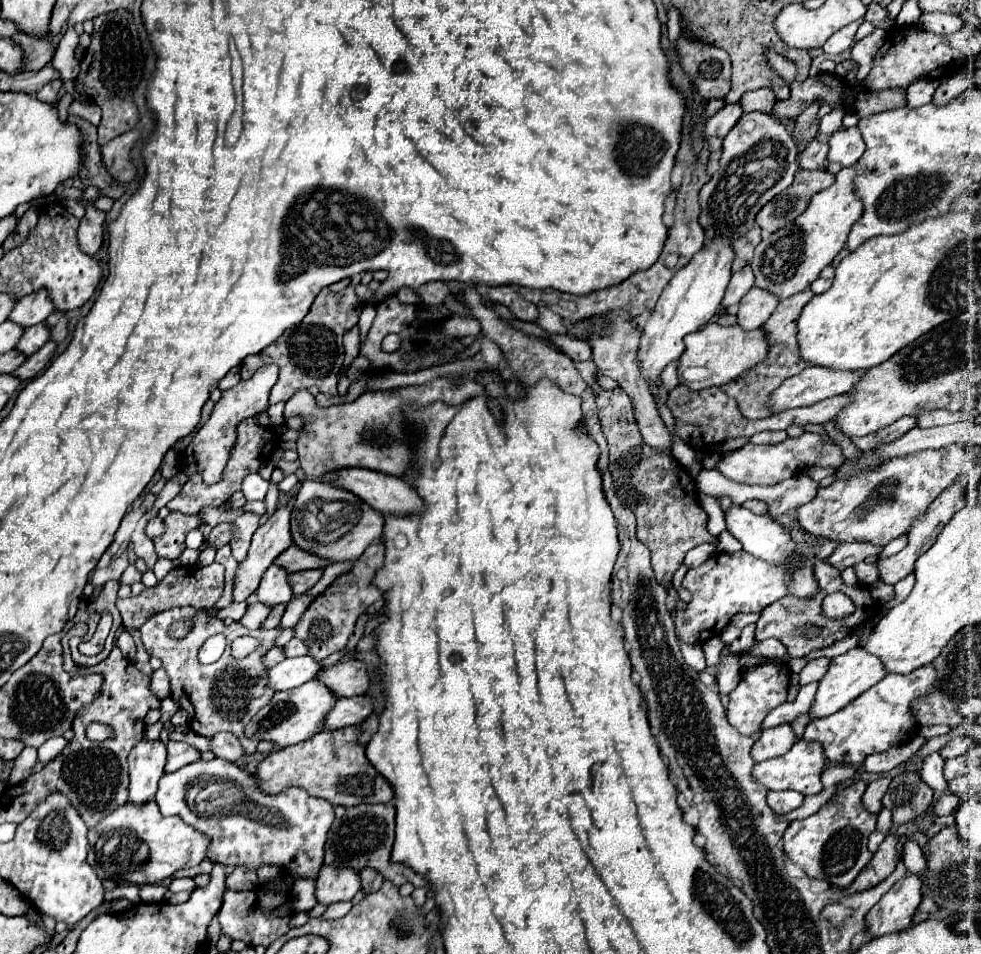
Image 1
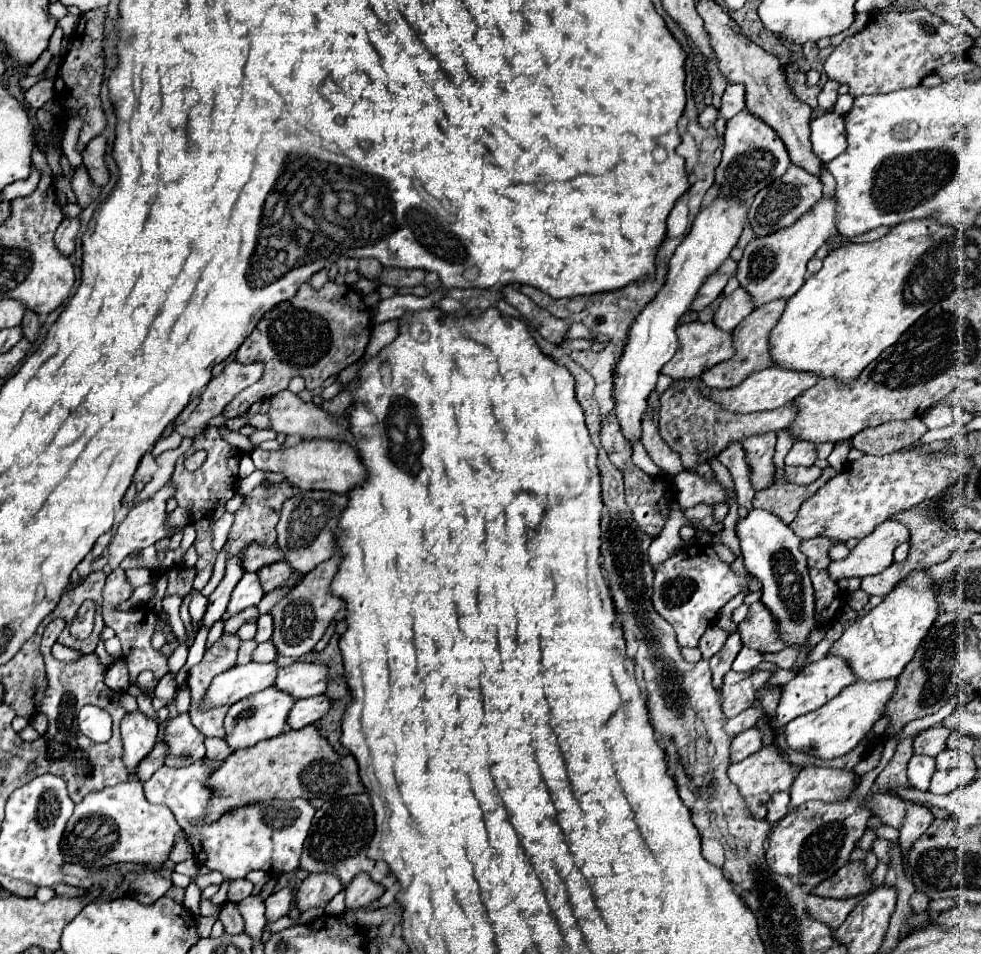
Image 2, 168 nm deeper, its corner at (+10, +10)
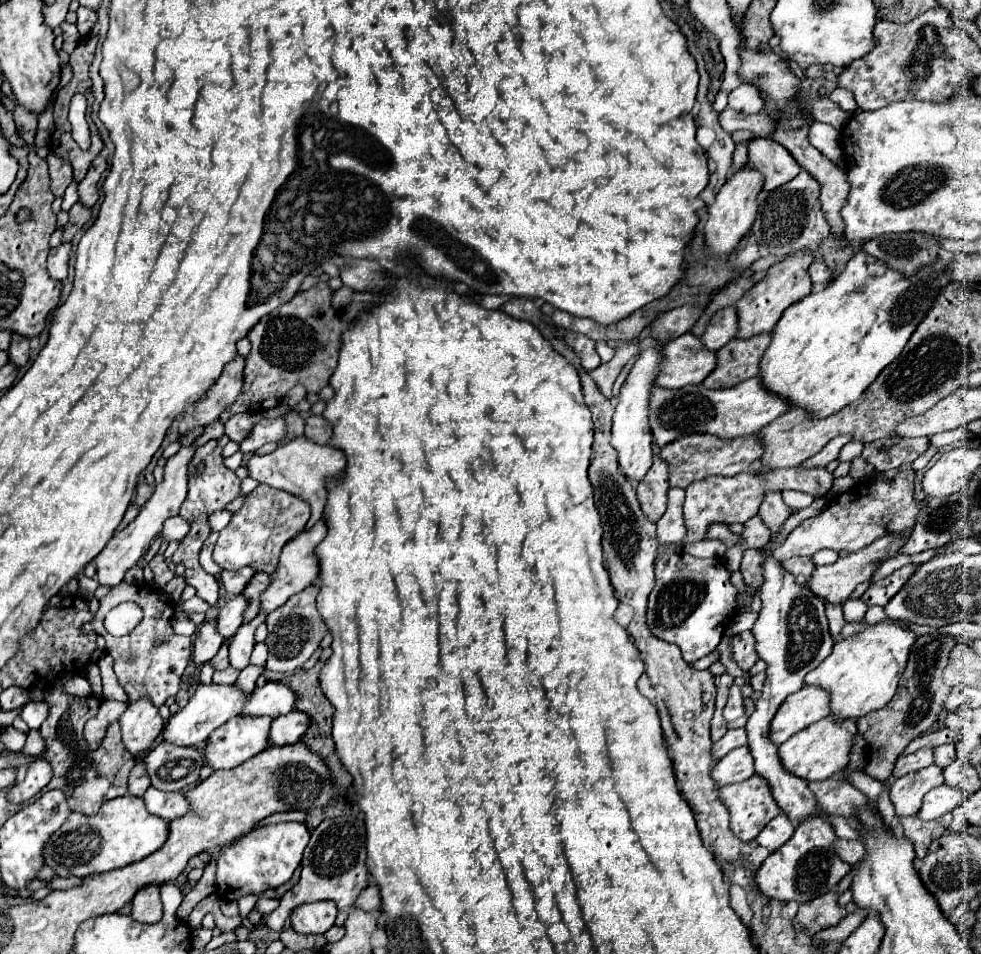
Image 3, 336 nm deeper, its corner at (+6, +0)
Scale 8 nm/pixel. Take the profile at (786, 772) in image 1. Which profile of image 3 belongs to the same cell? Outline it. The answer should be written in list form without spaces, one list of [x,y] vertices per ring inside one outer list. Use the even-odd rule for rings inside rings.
[[[757,774],[739,784],[723,786],[719,790],[719,800],[729,810],[731,832],[741,842],[755,840],[755,836],[781,812],[767,782]]]

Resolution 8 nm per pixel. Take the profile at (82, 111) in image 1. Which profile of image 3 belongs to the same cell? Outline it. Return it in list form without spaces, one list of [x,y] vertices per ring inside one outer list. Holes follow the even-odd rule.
[[[71,182],[69,186],[67,186],[67,190],[65,190],[65,196],[63,196],[63,204],[61,204],[61,210],[69,210],[75,202],[77,202],[77,182]]]

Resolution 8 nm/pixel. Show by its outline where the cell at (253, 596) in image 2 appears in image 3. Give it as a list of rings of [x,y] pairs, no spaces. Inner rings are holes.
[[[235,596],[233,600],[229,600],[217,618],[217,632],[221,634],[221,638],[231,638],[237,628],[241,626],[241,618],[243,618],[243,610],[247,608],[247,600],[245,596]]]

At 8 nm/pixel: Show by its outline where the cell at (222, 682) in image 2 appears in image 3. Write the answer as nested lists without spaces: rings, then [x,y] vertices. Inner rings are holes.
[[[199,684],[199,688],[193,692],[193,696],[189,698],[187,706],[181,708],[177,714],[171,714],[163,732],[161,732],[161,740],[175,744],[175,746],[197,746],[201,744],[215,728],[219,728],[225,720],[239,716],[243,704],[247,702],[249,696],[245,696],[241,690],[237,690],[235,686],[219,686],[219,684],[209,684],[203,686]]]

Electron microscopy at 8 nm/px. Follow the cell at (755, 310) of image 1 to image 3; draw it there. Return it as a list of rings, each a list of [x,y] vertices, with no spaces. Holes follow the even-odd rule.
[[[729,306],[713,314],[705,334],[701,336],[701,342],[703,346],[707,346],[707,350],[717,352],[735,338],[735,332],[737,332],[737,312],[733,306]]]

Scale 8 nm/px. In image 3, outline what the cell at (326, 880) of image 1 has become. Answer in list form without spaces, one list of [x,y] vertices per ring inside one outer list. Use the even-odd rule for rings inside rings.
[[[333,902],[303,904],[289,916],[291,928],[299,934],[325,934],[335,924],[337,908]]]

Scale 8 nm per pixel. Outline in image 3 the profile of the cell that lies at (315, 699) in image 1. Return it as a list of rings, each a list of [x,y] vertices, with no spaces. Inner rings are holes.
[[[235,716],[205,740],[205,764],[213,770],[229,770],[269,746],[271,718]]]

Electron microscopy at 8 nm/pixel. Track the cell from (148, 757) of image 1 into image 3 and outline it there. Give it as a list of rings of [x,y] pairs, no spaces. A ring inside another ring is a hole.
[[[151,700],[129,702],[127,710],[119,718],[125,748],[133,756],[145,756],[157,742],[163,724],[157,706],[151,704]]]

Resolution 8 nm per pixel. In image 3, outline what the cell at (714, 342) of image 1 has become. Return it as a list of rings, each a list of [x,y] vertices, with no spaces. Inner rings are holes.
[[[689,332],[663,344],[661,354],[663,354],[663,364],[661,364],[661,370],[653,382],[655,386],[661,386],[661,388],[683,388],[687,384],[701,384],[715,368],[715,352],[707,350],[701,344],[701,340]]]

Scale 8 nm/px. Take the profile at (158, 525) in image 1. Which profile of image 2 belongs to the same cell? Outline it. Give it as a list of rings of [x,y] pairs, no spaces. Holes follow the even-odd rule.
[[[165,484],[153,498],[133,506],[127,518],[119,524],[119,530],[109,546],[109,566],[119,568],[121,560],[133,550],[147,548],[159,538],[169,536],[163,528],[165,502],[173,496],[173,484]]]

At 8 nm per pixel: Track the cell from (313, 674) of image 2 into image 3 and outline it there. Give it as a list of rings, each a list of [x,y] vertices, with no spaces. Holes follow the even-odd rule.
[[[267,682],[255,688],[241,716],[271,716],[277,718],[295,708],[295,692],[281,682]]]

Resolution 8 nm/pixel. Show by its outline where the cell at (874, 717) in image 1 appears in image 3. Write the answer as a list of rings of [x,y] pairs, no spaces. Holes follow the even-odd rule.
[[[823,718],[783,742],[779,746],[779,758],[783,760],[783,768],[787,768],[787,772],[791,772],[793,776],[799,776],[801,780],[827,780],[837,774],[843,764],[849,762],[849,748],[853,744],[855,734],[857,728],[853,720],[835,722],[833,718]]]

